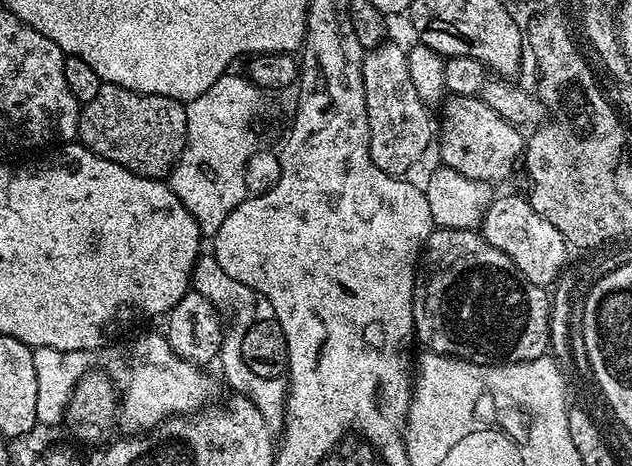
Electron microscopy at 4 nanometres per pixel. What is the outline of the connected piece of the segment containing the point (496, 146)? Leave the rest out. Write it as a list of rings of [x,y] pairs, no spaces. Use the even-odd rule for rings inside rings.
[[[456,94],[447,97],[441,103],[440,109],[442,109],[442,130],[440,126],[440,137],[436,142],[436,150],[438,146],[439,152],[442,153],[441,165],[468,176],[468,180],[480,180],[491,184],[504,181],[513,172],[514,165],[517,162],[519,165],[520,159],[524,154],[523,131],[509,123],[508,120],[502,119],[496,111],[484,104],[478,96],[465,98]]]

